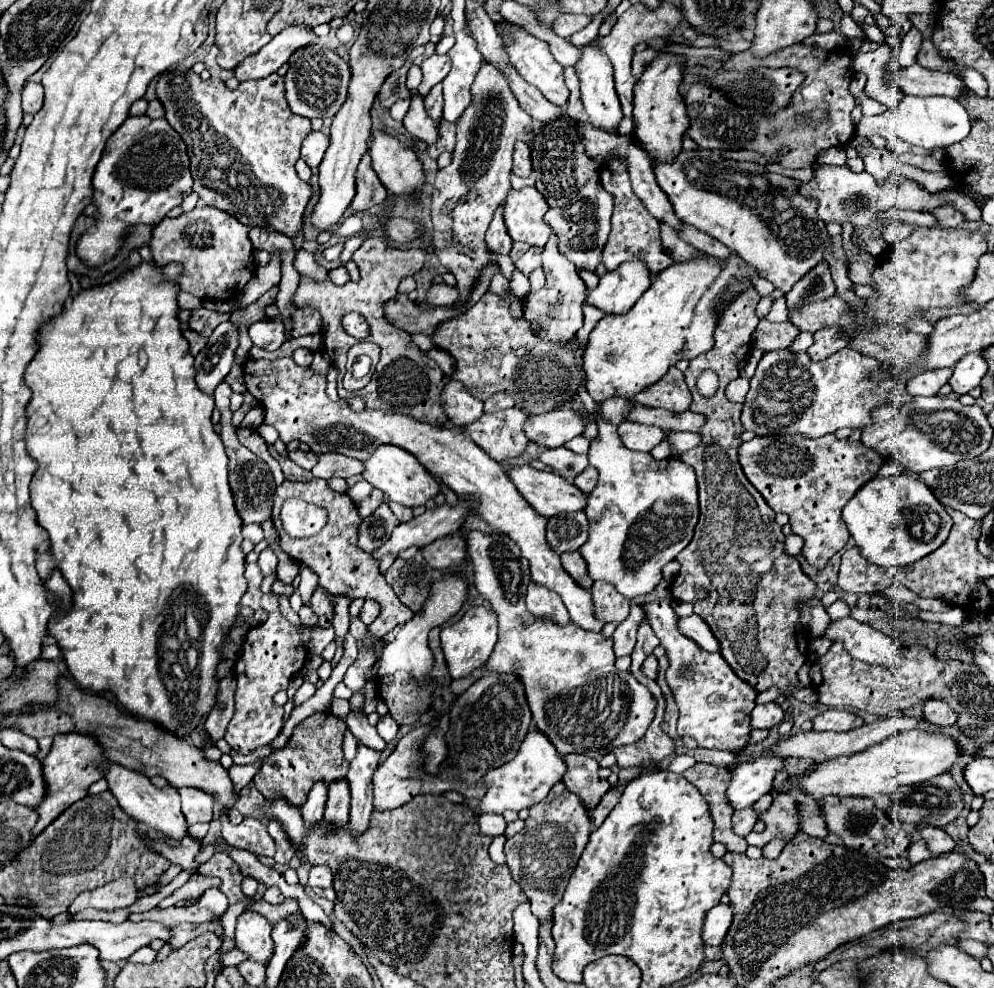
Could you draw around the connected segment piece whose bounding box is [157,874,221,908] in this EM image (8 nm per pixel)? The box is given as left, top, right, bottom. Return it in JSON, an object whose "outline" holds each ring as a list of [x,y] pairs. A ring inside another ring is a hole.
{"outline":[[[196,874],[182,887],[177,889],[172,895],[163,899],[157,907],[167,908],[175,906],[178,902],[186,899],[197,899],[210,888],[220,888],[221,881],[217,877],[203,876]]]}

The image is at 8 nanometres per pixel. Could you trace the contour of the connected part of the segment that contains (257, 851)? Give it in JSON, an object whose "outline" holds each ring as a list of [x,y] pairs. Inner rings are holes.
{"outline":[[[223,815],[221,825],[223,825],[221,835],[225,843],[229,843],[231,847],[251,851],[253,855],[265,855],[265,857],[275,855],[275,841],[267,833],[267,825],[263,825],[259,819],[246,817],[239,825],[234,826]]]}

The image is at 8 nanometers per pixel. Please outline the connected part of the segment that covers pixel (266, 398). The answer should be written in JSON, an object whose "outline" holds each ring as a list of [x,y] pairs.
{"outline":[[[291,357],[267,361],[267,359],[249,359],[243,363],[245,385],[247,391],[265,407],[267,423],[279,431],[279,437],[289,441],[301,441],[311,447],[313,453],[341,453],[359,461],[365,461],[379,445],[391,443],[409,453],[413,453],[419,463],[433,475],[439,477],[449,489],[453,489],[459,497],[477,497],[479,501],[479,517],[485,519],[491,527],[507,531],[509,537],[519,545],[523,557],[529,561],[531,579],[551,591],[555,591],[575,625],[587,631],[599,633],[603,629],[603,621],[593,613],[591,593],[581,589],[563,569],[559,555],[551,551],[545,541],[545,525],[547,519],[535,513],[535,509],[519,495],[511,479],[505,475],[501,465],[487,455],[471,441],[471,437],[461,427],[435,427],[429,423],[421,423],[411,419],[409,415],[393,413],[393,411],[375,411],[363,409],[353,411],[347,405],[343,411],[341,401],[331,401],[325,393],[327,377],[323,373],[315,373],[311,367],[299,367]]]}

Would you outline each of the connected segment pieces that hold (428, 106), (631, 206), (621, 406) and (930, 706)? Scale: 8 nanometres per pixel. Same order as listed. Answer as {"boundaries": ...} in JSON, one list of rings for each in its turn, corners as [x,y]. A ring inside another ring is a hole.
{"boundaries":[[[[433,87],[431,89],[431,95],[427,95],[425,99],[425,111],[435,119],[435,121],[441,121],[441,113],[443,113],[443,91],[441,87]]],[[[617,157],[617,159],[603,163],[599,169],[599,179],[601,179],[601,185],[615,199],[615,209],[611,215],[611,233],[609,233],[609,241],[603,249],[603,265],[607,267],[607,271],[613,271],[621,263],[631,261],[635,257],[641,257],[641,261],[649,267],[652,276],[661,273],[669,265],[673,265],[675,261],[663,251],[660,222],[645,209],[643,201],[631,189],[631,179],[627,173],[627,161],[623,157]]],[[[611,397],[611,399],[603,401],[599,407],[601,407],[601,415],[603,415],[609,423],[619,425],[619,423],[625,421],[625,417],[627,417],[627,413],[629,413],[629,409],[631,409],[631,401],[623,399],[623,397]]],[[[931,699],[923,705],[923,721],[935,725],[935,727],[947,727],[953,725],[957,719],[957,715],[951,711],[951,707],[943,701]]]]}

